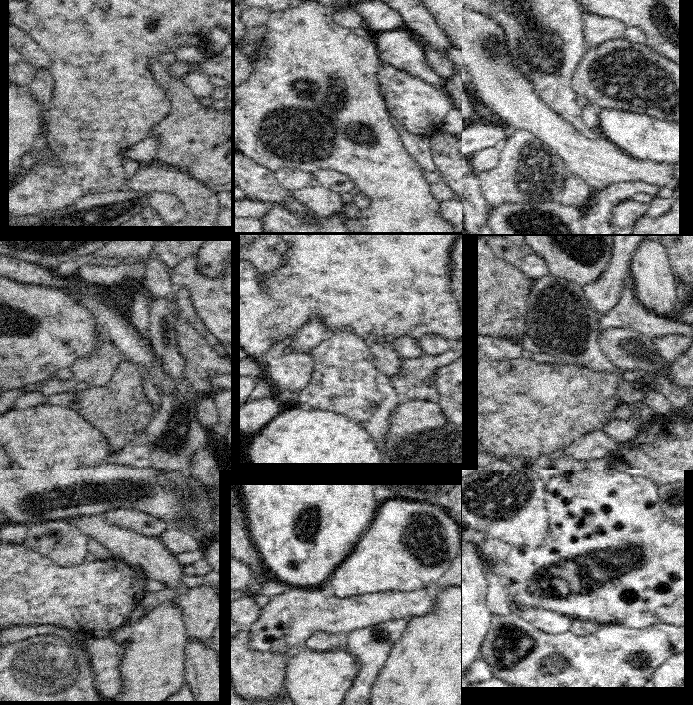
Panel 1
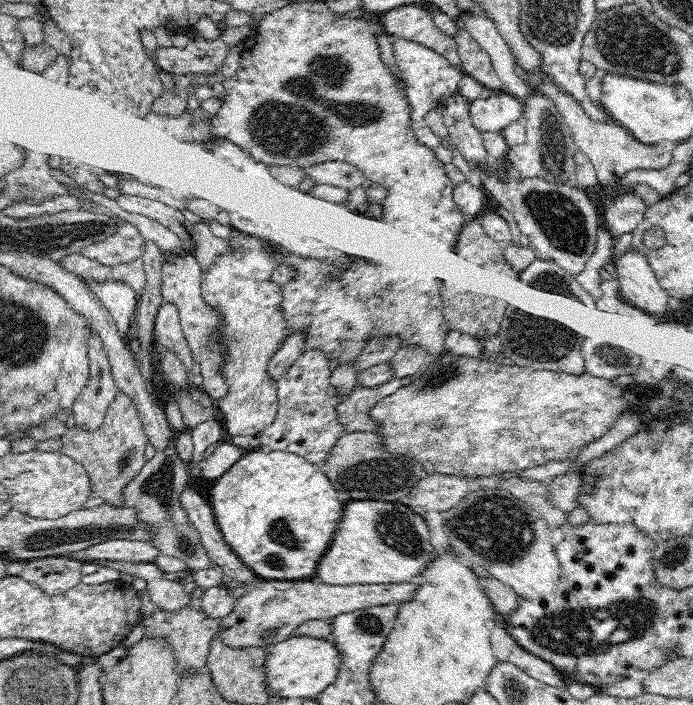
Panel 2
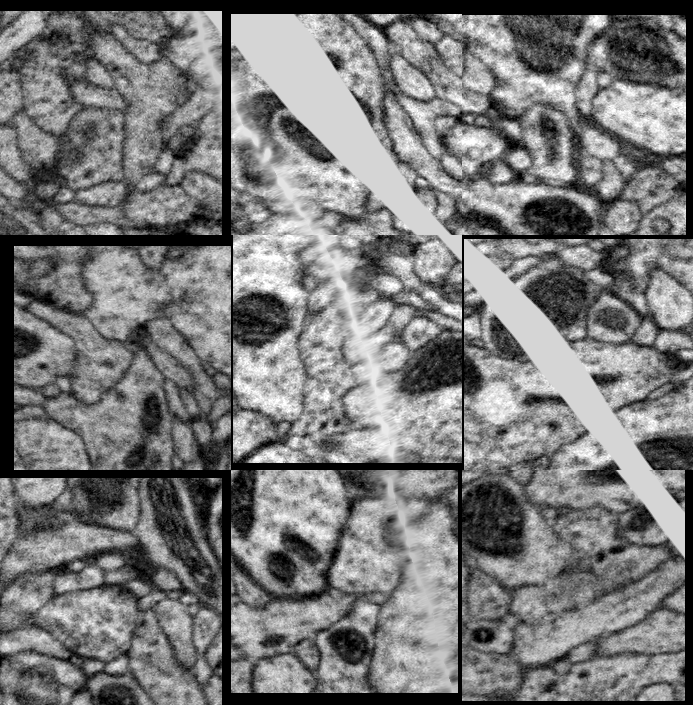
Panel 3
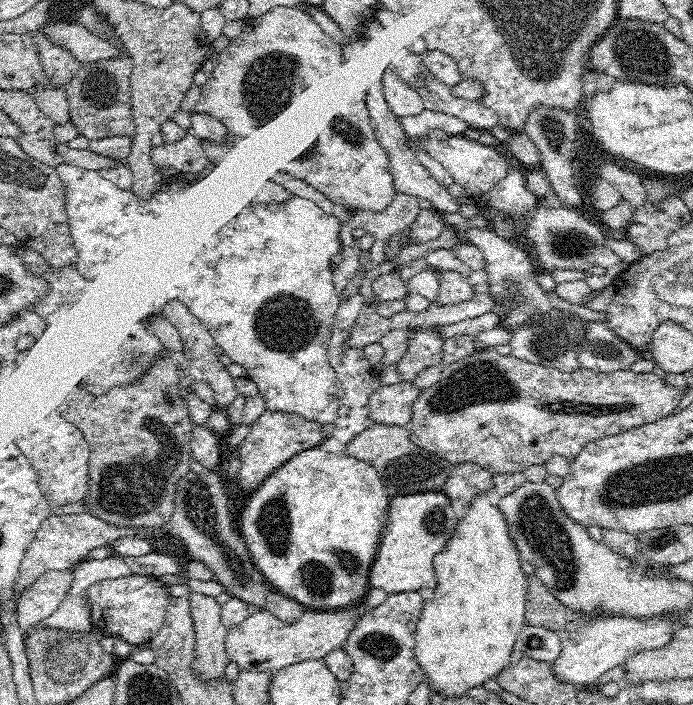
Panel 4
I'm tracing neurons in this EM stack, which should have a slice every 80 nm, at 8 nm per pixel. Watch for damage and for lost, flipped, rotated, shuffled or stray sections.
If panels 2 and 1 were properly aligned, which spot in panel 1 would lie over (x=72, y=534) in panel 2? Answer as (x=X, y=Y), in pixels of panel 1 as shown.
(x=68, y=494)

